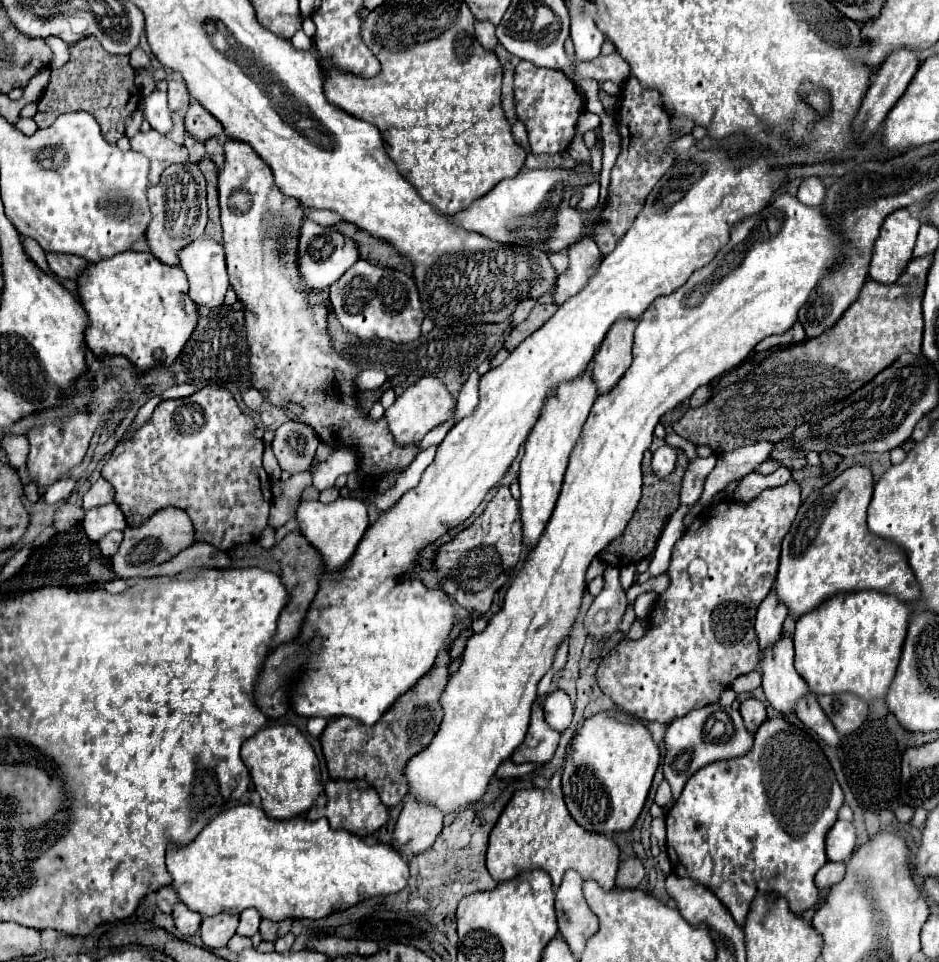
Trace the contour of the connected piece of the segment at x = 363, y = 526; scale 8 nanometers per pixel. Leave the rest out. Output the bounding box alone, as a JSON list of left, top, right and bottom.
[297,498,369,574]

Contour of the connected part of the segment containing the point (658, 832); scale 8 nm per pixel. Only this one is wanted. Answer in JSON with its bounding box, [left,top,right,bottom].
[651,818,665,852]

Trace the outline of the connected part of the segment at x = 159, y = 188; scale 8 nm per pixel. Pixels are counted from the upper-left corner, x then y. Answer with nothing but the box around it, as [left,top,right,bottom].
[147,162,207,264]

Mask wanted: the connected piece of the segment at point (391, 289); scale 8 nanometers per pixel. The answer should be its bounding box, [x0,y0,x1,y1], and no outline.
[329,260,423,344]

